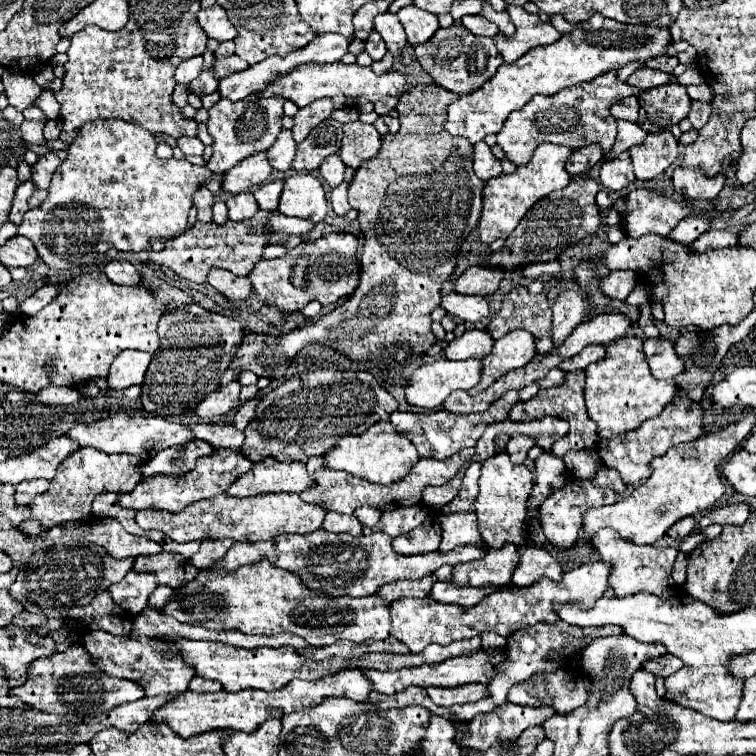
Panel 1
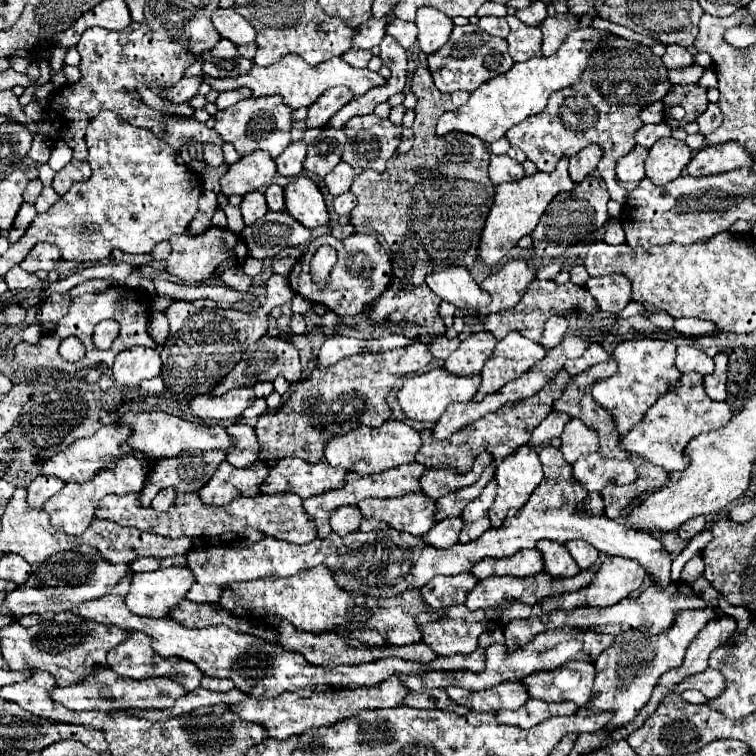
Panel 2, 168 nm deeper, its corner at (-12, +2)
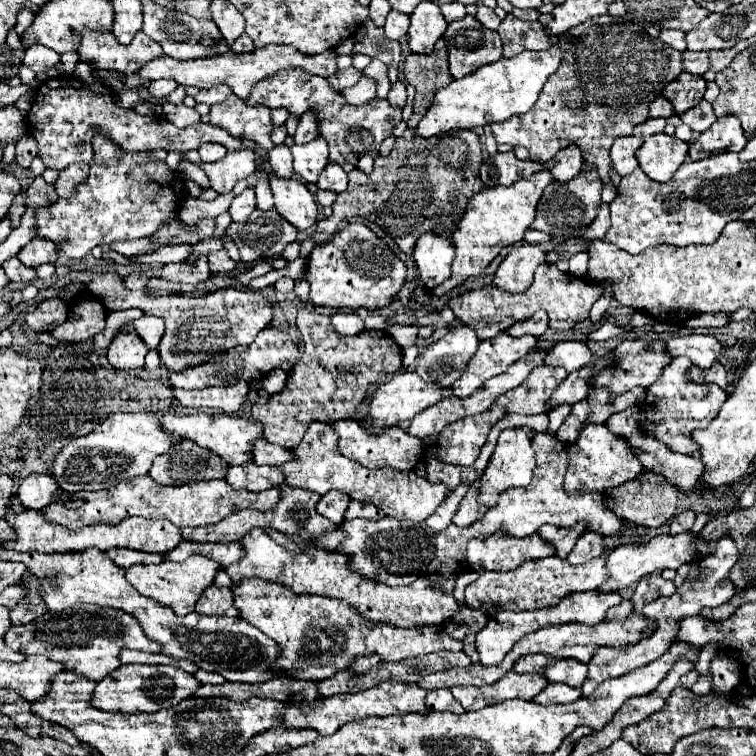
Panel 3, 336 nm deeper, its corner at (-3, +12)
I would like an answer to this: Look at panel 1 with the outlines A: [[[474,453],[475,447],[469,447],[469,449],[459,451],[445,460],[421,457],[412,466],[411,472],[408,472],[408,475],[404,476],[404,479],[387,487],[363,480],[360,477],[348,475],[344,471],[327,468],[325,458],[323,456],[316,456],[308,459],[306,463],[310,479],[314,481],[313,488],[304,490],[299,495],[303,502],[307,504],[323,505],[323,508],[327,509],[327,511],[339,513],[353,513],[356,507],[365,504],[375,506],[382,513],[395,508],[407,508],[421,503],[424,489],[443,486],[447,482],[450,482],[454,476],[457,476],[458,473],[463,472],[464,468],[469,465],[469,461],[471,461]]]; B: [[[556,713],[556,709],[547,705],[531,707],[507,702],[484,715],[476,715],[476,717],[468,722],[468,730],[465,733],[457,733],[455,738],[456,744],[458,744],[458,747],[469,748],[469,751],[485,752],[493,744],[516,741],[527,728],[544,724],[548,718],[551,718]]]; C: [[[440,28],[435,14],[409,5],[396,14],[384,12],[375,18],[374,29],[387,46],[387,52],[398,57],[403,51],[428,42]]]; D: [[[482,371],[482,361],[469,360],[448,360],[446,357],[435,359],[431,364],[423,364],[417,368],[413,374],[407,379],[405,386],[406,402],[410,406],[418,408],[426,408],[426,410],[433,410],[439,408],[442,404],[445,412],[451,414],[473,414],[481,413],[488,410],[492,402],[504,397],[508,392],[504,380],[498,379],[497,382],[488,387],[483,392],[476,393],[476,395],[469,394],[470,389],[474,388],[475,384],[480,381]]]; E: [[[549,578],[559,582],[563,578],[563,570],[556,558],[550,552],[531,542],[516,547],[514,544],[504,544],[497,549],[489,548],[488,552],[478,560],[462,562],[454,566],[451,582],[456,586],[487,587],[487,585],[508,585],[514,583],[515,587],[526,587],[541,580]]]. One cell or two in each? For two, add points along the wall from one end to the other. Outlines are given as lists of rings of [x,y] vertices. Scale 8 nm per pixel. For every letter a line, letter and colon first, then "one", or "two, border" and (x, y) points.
A: one
B: one
C: two, border (396, 14), (403, 27), (408, 47)
D: two, border (468, 391), (455, 389), (443, 400), (443, 403)
E: two, border (518, 547), (519, 561), (512, 572), (512, 582)

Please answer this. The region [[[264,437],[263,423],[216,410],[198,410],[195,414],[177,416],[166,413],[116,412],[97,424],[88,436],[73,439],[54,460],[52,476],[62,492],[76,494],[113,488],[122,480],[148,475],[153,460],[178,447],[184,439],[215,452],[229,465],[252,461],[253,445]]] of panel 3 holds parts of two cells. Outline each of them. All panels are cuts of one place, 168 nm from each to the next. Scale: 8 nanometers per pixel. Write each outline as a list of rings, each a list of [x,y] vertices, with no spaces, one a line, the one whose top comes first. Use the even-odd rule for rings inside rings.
[[[198,410],[195,414],[177,416],[169,412],[159,414],[162,426],[166,431],[178,434],[184,439],[191,440],[215,452],[229,465],[239,466],[252,461],[253,445],[258,439],[264,437],[263,423],[252,418],[242,418],[239,414],[230,415],[216,412],[216,410]]]
[[[116,412],[97,424],[88,436],[73,439],[54,460],[52,476],[62,492],[76,494],[113,488],[122,480],[148,475],[153,460],[178,447],[183,437],[166,431],[156,413]]]

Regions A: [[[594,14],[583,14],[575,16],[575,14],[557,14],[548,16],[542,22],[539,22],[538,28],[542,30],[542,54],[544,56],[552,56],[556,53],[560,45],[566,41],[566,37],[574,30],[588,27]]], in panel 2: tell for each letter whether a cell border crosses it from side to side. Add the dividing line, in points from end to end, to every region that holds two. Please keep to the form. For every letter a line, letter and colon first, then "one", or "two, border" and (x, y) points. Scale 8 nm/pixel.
A: one

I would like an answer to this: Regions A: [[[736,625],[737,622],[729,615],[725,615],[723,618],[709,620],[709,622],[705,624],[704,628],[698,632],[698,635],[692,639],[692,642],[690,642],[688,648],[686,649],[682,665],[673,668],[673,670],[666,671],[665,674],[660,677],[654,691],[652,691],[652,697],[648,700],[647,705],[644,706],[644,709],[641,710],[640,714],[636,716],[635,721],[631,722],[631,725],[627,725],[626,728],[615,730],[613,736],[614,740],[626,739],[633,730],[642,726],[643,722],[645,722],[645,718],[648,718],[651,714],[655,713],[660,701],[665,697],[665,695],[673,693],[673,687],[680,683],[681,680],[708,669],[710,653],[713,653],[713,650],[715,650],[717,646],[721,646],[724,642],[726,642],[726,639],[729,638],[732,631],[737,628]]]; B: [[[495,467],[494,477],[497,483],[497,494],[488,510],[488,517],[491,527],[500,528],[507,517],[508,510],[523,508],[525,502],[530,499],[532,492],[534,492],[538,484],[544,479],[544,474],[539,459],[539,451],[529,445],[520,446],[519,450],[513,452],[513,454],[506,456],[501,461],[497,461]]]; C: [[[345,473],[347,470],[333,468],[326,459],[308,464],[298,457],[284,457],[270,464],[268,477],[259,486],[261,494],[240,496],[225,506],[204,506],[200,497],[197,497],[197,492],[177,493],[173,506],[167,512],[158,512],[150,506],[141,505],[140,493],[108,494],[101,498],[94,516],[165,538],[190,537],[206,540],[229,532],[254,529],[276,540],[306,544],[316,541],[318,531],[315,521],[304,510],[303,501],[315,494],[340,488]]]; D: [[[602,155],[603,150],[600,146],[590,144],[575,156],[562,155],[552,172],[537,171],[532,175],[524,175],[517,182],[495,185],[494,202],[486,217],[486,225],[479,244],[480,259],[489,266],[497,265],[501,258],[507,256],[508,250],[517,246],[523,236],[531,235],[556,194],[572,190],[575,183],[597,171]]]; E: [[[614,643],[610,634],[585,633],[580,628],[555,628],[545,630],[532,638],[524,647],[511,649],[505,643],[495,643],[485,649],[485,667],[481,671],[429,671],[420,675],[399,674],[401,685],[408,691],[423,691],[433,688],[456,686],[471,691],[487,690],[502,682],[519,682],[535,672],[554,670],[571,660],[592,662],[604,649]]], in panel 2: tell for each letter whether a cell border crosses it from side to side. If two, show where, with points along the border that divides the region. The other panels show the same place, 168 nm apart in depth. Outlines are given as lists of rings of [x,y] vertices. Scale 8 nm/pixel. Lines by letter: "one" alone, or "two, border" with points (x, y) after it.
A: one
B: one
C: two, border (261, 494), (288, 491), (295, 493), (303, 500)
D: two, border (569, 157), (568, 173), (569, 177), (575, 182)
E: one

